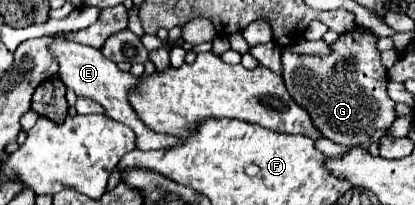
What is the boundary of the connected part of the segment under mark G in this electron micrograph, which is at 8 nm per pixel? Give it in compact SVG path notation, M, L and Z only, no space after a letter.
M355 29L355 31L341 35L339 41L335 41L331 45L333 53L327 57L297 55L291 49L281 51L283 79L285 79L287 91L311 115L315 129L323 137L327 137L339 145L345 145L345 147L363 145L365 141L369 141L373 137L375 131L379 131L379 129L387 131L393 125L393 121L397 119L395 103L387 95L387 69L383 69L383 65L381 65L381 59L379 59L381 53L377 51L375 41L377 41L377 35L373 35L371 31Z

